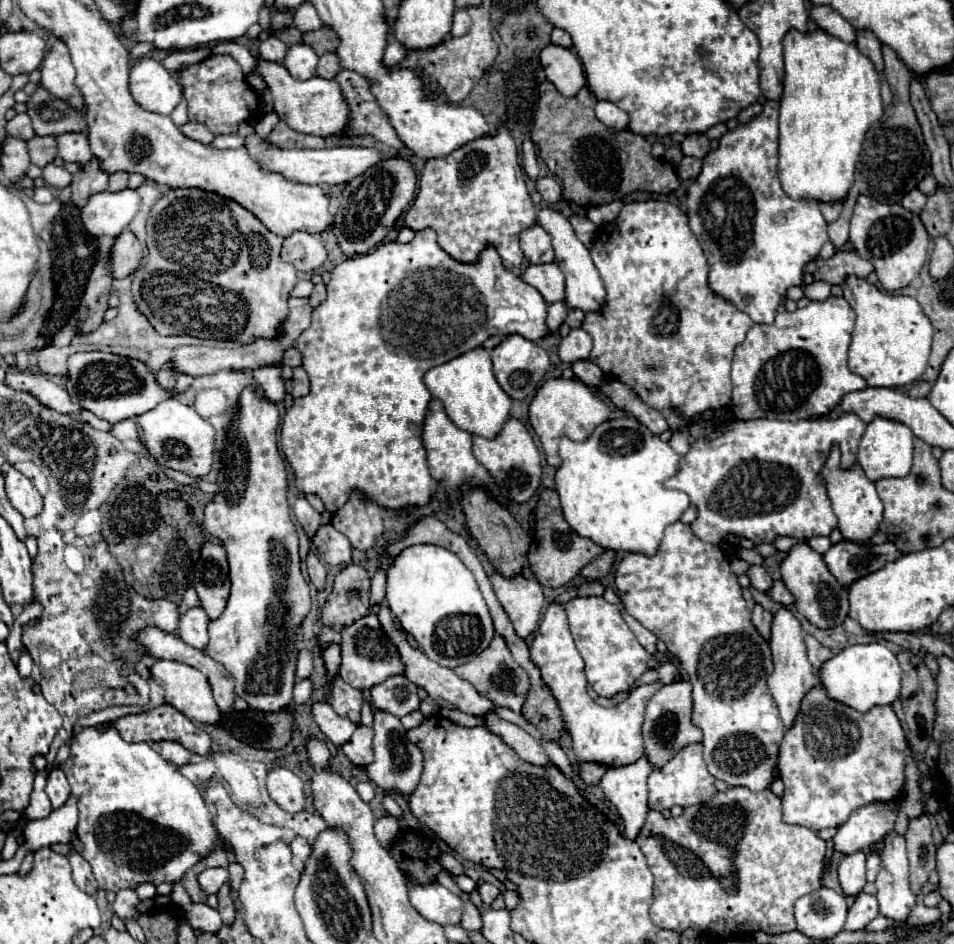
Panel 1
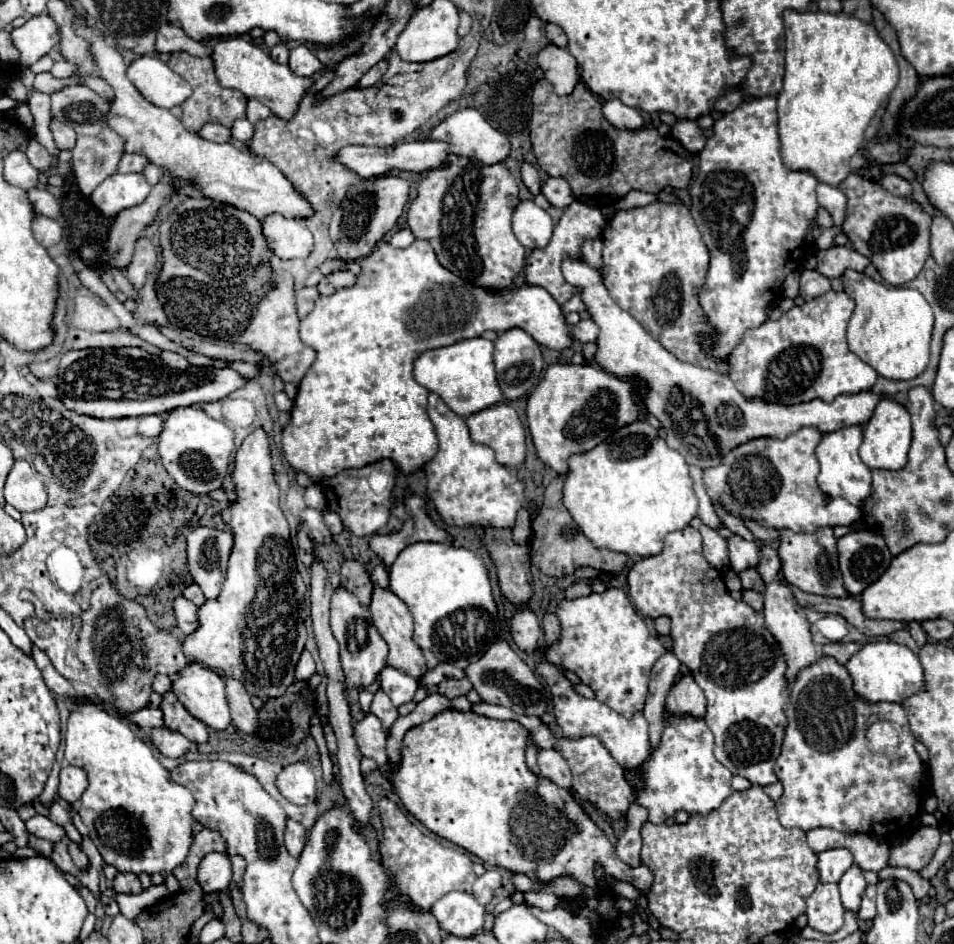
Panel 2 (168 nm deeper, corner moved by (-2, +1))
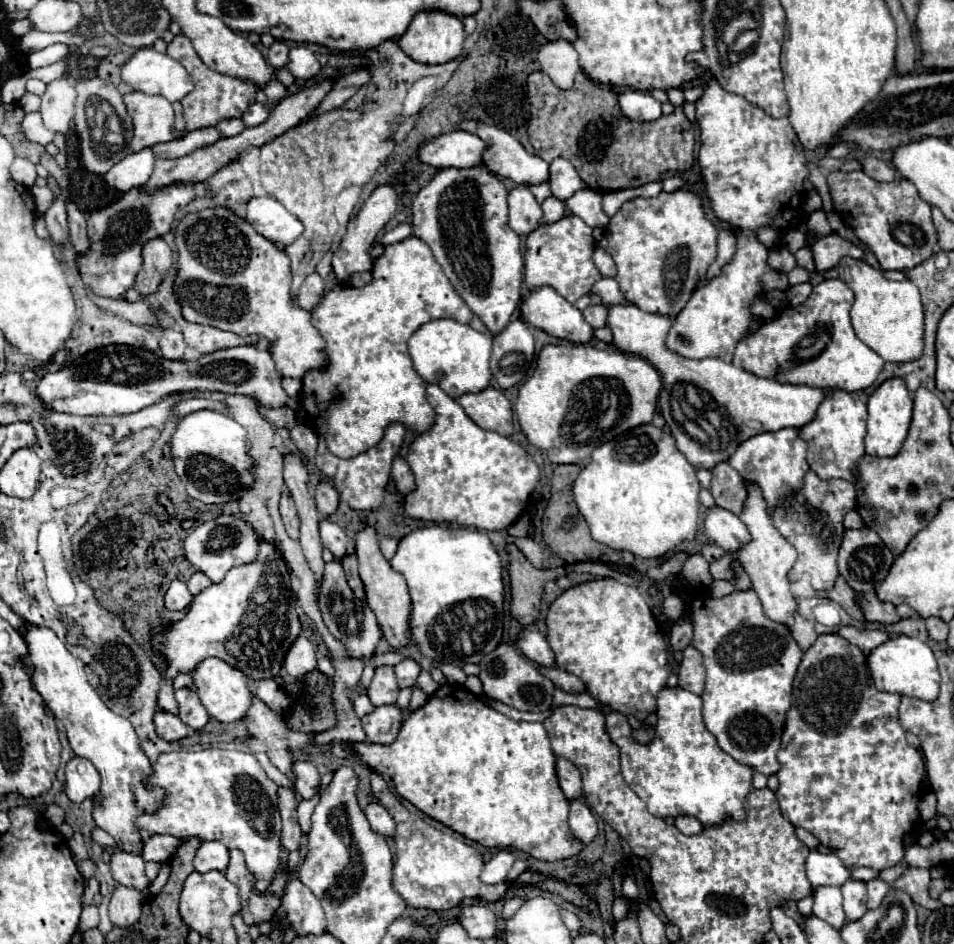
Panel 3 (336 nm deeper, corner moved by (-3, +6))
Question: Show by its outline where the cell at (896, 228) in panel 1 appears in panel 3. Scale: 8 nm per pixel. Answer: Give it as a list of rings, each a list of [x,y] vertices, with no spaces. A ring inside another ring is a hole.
[[[830,172],[828,186],[830,186],[834,210],[852,228],[856,238],[874,252],[882,270],[912,270],[914,266],[922,264],[924,260],[928,260],[934,254],[938,234],[932,224],[930,204],[918,196],[916,188],[908,180],[896,178],[894,182],[876,182],[874,178],[866,176],[864,172]]]

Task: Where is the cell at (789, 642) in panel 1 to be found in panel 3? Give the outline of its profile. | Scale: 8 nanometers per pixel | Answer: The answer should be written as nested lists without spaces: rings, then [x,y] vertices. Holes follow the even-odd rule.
[[[746,482],[746,490],[748,490],[748,496],[746,496],[746,502],[744,502],[744,508],[740,512],[740,518],[742,522],[748,526],[750,530],[750,536],[752,540],[748,544],[744,544],[736,556],[738,560],[742,562],[746,574],[750,576],[752,580],[752,588],[754,592],[758,594],[760,602],[762,602],[762,608],[764,608],[764,614],[774,620],[774,622],[780,622],[780,624],[786,624],[788,628],[794,624],[794,616],[796,616],[796,602],[794,602],[794,596],[790,592],[790,580],[788,580],[788,570],[794,566],[796,562],[796,550],[794,546],[774,528],[772,524],[772,518],[770,518],[770,512],[768,512],[768,504],[766,500],[762,498],[762,492],[760,488],[754,484],[754,482]]]

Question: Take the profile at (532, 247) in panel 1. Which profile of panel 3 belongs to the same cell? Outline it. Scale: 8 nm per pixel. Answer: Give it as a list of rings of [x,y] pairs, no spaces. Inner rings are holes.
[[[514,186],[508,192],[508,208],[510,208],[508,224],[516,234],[526,236],[540,226],[542,210],[534,194],[528,190],[528,186]]]

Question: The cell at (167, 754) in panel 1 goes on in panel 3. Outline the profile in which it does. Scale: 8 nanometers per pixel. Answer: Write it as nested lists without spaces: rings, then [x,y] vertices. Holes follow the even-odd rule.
[[[158,712],[154,716],[154,724],[156,724],[156,732],[160,738],[174,742],[180,740],[184,736],[190,734],[190,728],[176,716],[176,714],[168,714],[168,712]]]

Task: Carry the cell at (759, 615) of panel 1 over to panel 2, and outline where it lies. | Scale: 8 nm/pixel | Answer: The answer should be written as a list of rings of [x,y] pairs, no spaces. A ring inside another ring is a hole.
[[[743,591],[743,601],[753,607],[755,611],[763,611],[763,595],[757,593],[757,591]]]

